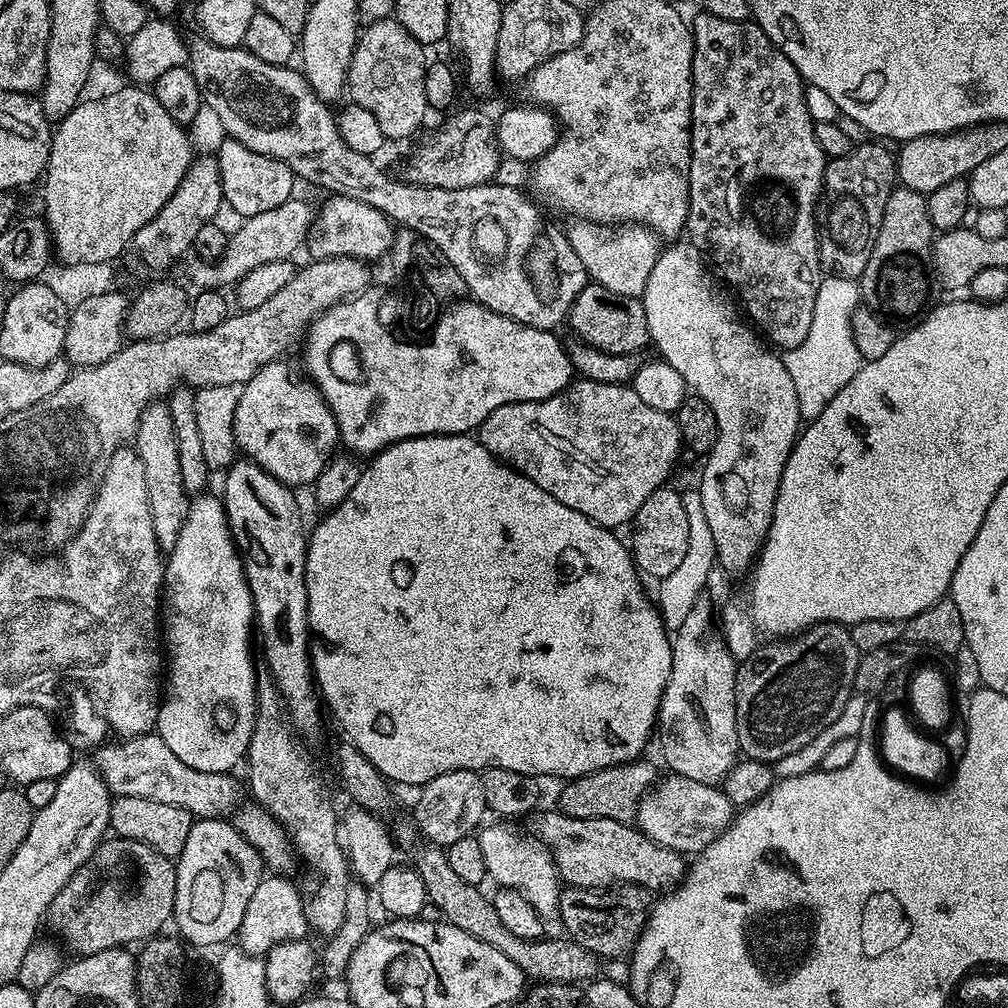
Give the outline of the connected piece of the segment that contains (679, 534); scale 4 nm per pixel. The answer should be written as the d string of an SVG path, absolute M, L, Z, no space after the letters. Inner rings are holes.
M672 486L654 490L638 510L635 520L630 525L632 540L630 551L636 567L645 577L663 578L674 574L686 555L686 545L690 543L690 522L686 522L686 506L683 495L675 492Z

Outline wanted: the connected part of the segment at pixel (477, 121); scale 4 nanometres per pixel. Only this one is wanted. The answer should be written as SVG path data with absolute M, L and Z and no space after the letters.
M464 108L457 116L449 115L441 128L436 128L416 148L416 153L408 160L408 169L402 173L409 184L418 184L422 188L441 188L442 190L466 190L470 186L495 181L496 171L502 159L500 145L496 142L496 124L484 112L476 108Z

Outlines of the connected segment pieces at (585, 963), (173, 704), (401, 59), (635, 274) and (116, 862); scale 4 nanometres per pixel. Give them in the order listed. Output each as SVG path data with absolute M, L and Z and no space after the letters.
M440 846L423 847L416 852L414 867L417 874L422 878L422 886L426 886L428 904L431 907L436 907L441 912L437 913L447 923L466 930L466 934L474 934L474 938L486 942L486 946L494 946L494 950L502 950L502 954L506 954L506 958L510 958L510 962L514 962L514 966L518 966L518 970L522 970L525 977L532 982L543 982L545 984L583 984L593 979L599 973L596 972L599 970L601 964L598 957L590 950L583 948L582 945L575 944L570 938L563 938L564 940L548 940L549 938L527 940L526 938L518 938L518 934L510 934L510 930L506 930L505 924L498 919L498 910L494 910L491 899L487 895L484 897L477 885L470 882L462 882L462 878L458 878L458 874L450 866L447 851Z
M196 494L191 497L188 513L182 522L178 540L174 542L174 550L167 553L164 566L164 587L162 589L162 644L166 649L166 683L162 688L160 713L156 719L155 731L170 746L170 751L186 766L194 766L194 770L207 772L233 771L236 763L243 761L248 755L248 743L254 730L256 721L256 670L252 664L252 640L254 644L254 609L250 586L244 580L244 561L232 538L232 531L228 528L228 516L224 512L224 502L219 495Z
M395 18L379 20L373 24L361 27L356 37L356 49L350 58L348 67L347 95L351 103L362 106L374 114L378 127L382 129L385 141L404 140L412 136L424 124L424 115L429 115L430 109L426 102L426 70L429 57L424 57L425 45L418 43L414 34L402 26Z
M576 220L566 228L566 235L574 254L582 258L589 281L605 287L616 298L643 297L650 270L654 270L654 262L662 251L661 241L655 232L643 224L609 226Z
M105 839L94 854L72 875L72 879L58 890L50 902L46 924L64 939L63 947L76 952L77 957L98 954L102 950L132 946L135 940L147 942L161 931L164 923L172 920L176 866L169 857L137 840Z

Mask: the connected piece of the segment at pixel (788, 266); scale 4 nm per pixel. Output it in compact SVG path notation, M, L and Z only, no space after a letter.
M700 10L696 17L691 17L692 45L692 153L690 154L690 198L688 199L687 239L711 263L716 263L715 271L722 277L723 283L733 293L740 295L739 303L744 303L743 311L747 319L777 349L787 350L794 346L802 346L806 342L806 334L810 334L810 322L814 318L814 302L818 298L818 290L822 279L820 266L820 238L818 235L818 201L824 190L824 166L826 157L822 146L818 146L816 125L810 118L810 110L806 106L804 79L798 74L794 62L770 42L770 38L751 19L731 20L718 18L714 14Z

